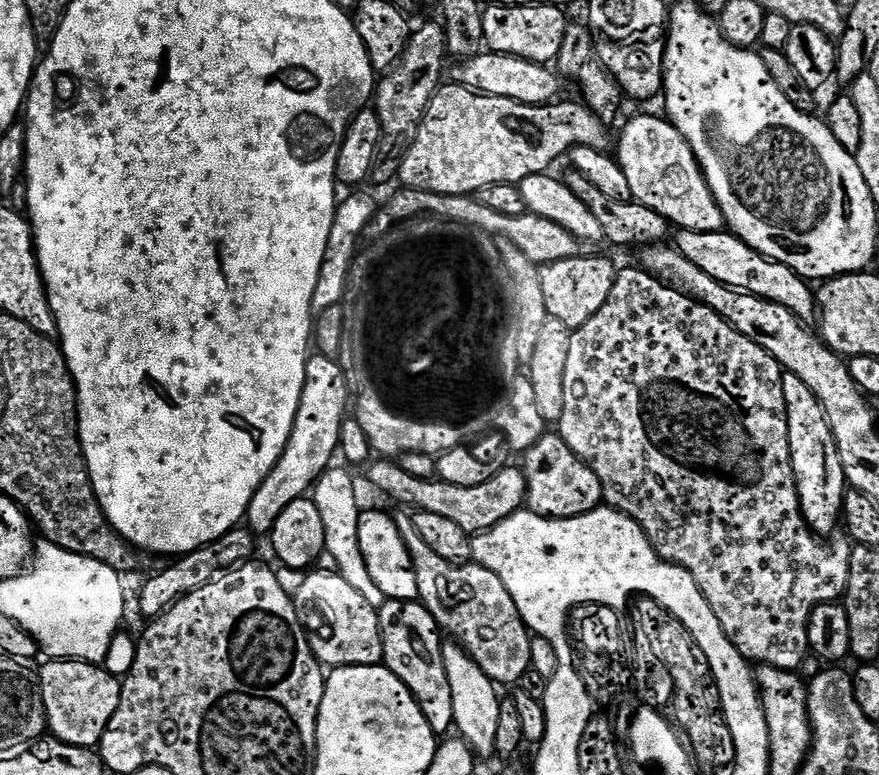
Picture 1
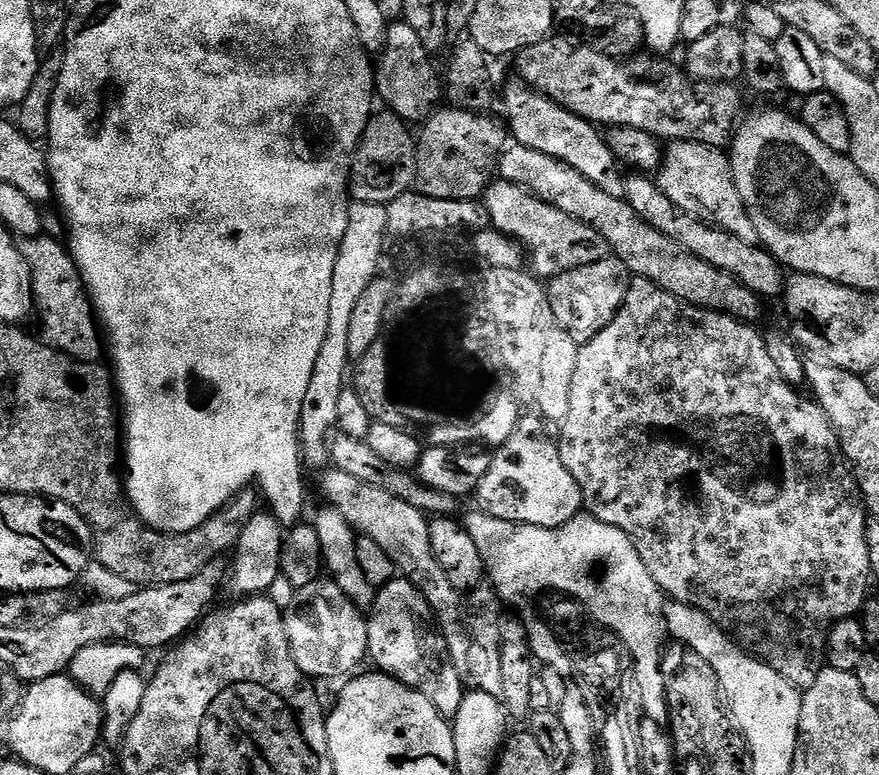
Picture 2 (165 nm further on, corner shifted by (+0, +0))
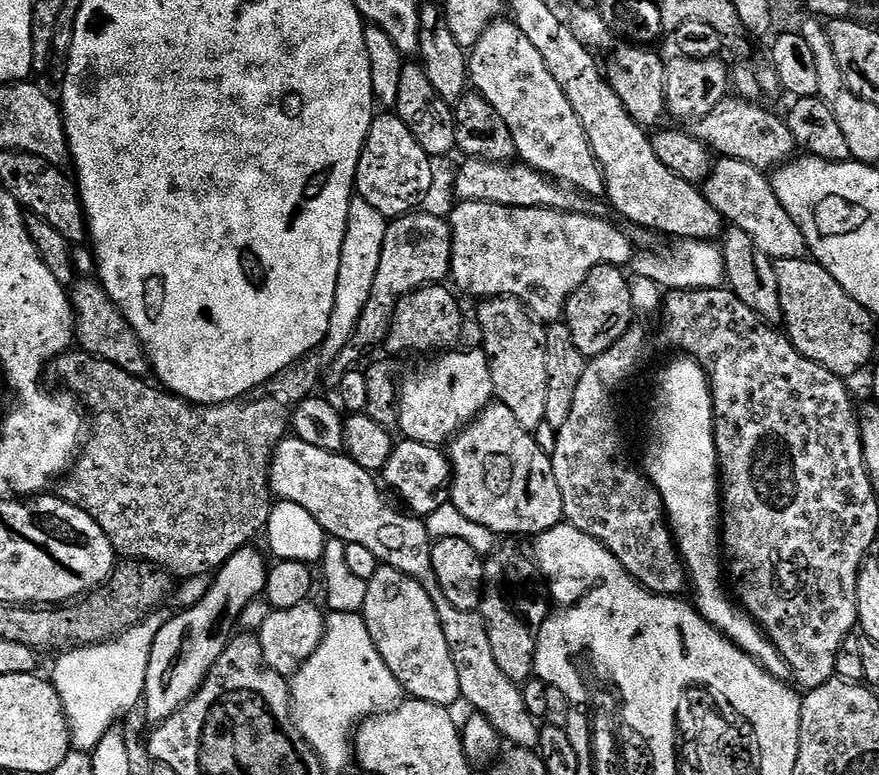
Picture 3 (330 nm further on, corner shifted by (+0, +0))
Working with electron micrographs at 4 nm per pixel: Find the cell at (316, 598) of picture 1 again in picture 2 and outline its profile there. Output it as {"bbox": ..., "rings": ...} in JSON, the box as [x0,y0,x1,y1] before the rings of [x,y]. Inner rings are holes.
{"bbox":[289,592,368,678],"rings":[[[312,592],[312,604],[316,604],[316,616],[312,616],[312,608],[304,608],[304,620],[292,620],[292,639],[289,640],[292,647],[292,657],[298,667],[304,671],[304,675],[309,678],[315,678],[315,676],[334,676],[334,678],[344,678],[344,668],[349,668],[351,673],[355,673],[357,670],[352,666],[354,664],[359,669],[358,663],[356,663],[356,656],[368,656],[368,622],[362,615],[360,617],[361,609],[349,599],[348,596],[336,596],[336,612],[332,612],[332,600],[320,600],[320,596],[316,596],[316,592]]]}

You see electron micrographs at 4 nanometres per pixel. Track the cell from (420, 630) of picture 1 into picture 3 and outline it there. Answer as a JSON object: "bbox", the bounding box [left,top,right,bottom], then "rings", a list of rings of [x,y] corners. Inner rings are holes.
{"bbox":[362,566,459,706],"rings":[[[380,566],[367,584],[362,611],[366,630],[370,630],[370,638],[374,638],[378,654],[382,654],[382,662],[390,666],[390,674],[398,678],[401,689],[411,699],[431,704],[452,706],[455,700],[459,701],[458,670],[428,591],[414,578],[387,566]]]}

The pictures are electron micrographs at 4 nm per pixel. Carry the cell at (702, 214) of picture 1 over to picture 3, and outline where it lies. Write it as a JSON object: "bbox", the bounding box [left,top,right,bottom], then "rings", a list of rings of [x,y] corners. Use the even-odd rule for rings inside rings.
{"bbox":[702,158,809,262],"rings":[[[727,158],[717,159],[702,191],[710,206],[714,206],[714,210],[718,210],[718,214],[731,227],[745,231],[773,262],[802,260],[809,255],[806,238],[802,230],[798,230],[794,218],[786,214],[782,202],[778,202],[778,194],[774,194],[771,179],[754,166]]]}

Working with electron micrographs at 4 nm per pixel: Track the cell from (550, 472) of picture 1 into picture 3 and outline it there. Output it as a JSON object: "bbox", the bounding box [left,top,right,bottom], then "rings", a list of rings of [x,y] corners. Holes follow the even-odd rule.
{"bbox":[451,402,564,538],"rings":[[[499,402],[489,404],[451,441],[451,504],[462,514],[466,514],[470,522],[478,522],[478,526],[486,526],[493,534],[499,534],[504,538],[523,538],[522,536],[535,538],[541,532],[561,523],[564,520],[564,507],[558,482],[554,478],[552,457],[545,449],[544,452],[540,449],[536,438],[519,424],[518,418],[514,418],[514,414],[505,404]]]}

